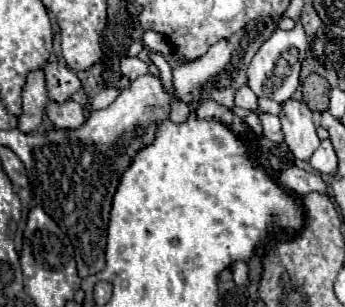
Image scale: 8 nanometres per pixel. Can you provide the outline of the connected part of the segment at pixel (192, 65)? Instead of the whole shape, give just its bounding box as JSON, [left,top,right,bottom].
[174,16,294,108]

